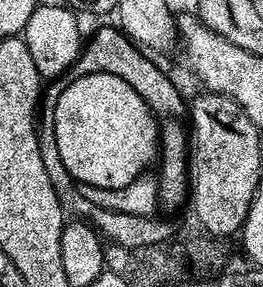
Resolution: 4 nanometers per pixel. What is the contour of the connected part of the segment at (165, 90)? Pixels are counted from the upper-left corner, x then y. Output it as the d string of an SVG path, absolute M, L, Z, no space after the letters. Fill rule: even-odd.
M115 25L106 26L95 32L94 36L81 47L81 53L75 63L71 65L59 77L55 77L47 83L42 94L42 106L45 111L51 112L56 108L58 98L62 96L66 87L71 82L77 81L86 74L94 73L110 73L122 78L132 89L136 90L141 98L147 102L147 106L151 109L156 119L157 127L157 145L164 142L164 128L168 128L170 116L178 116L178 114L186 114L186 100L184 100L177 86L156 66L150 62L146 62L141 56L144 55L143 49L139 45L133 43L127 35Z

